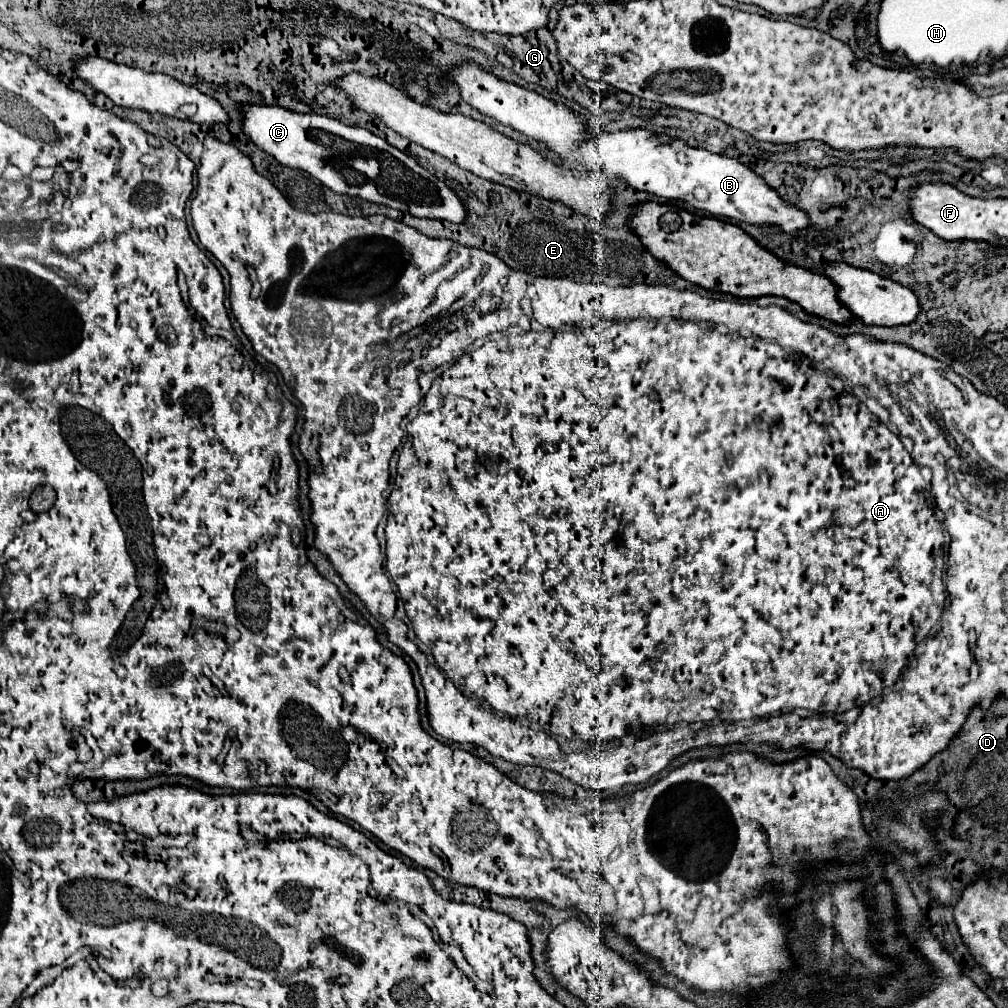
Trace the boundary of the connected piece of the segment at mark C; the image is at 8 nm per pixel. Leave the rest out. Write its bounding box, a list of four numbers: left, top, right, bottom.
[242,106,466,224]

